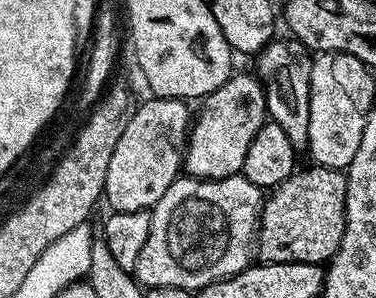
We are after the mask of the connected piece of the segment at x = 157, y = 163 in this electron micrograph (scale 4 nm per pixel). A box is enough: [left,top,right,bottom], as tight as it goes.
[103,96,194,212]

